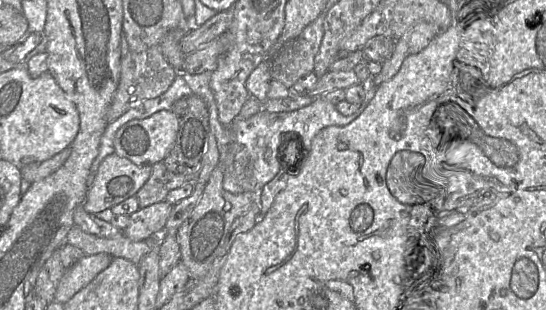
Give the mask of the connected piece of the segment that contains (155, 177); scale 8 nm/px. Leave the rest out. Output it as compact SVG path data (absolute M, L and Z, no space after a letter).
M163 162L152 165L152 173L136 196L140 208L166 200L167 194L181 187L191 177L169 171Z

